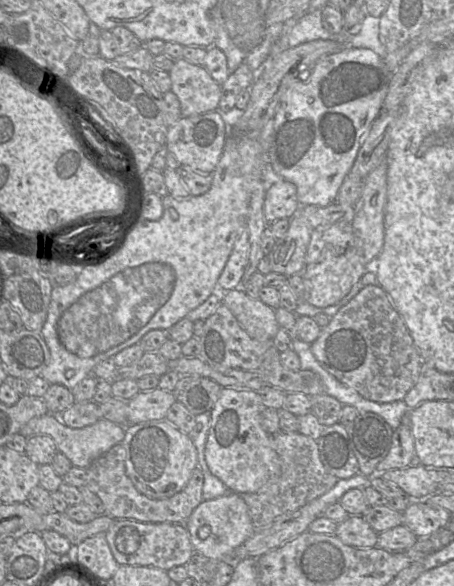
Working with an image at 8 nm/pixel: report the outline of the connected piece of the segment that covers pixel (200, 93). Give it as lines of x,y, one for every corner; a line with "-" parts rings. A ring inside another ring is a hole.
180,58
174,61
169,75
171,91
180,102
182,117
199,115
218,108
221,85
203,66

